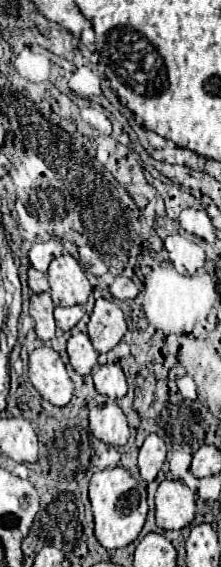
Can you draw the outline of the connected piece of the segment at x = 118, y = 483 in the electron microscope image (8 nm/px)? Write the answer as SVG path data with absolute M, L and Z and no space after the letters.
M123 467L97 471L89 481L89 501L95 519L95 537L107 551L125 547L137 539L147 517L147 493L129 471Z

